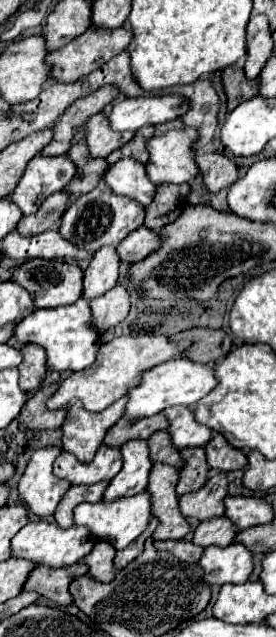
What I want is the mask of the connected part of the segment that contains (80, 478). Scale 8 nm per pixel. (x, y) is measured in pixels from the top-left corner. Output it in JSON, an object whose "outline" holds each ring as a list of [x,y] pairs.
{"outline":[[[102,445],[90,463],[78,463],[72,453],[62,451],[54,461],[54,475],[66,479],[70,485],[94,485],[110,481],[122,469],[120,449]]]}

